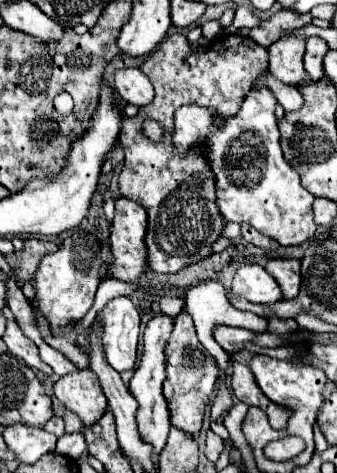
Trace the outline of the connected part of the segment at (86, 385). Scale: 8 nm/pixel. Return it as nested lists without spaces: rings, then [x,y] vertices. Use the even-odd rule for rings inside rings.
[[[89,368],[75,370],[55,382],[55,398],[71,408],[85,426],[97,422],[107,410],[107,398],[99,386],[97,374]]]

